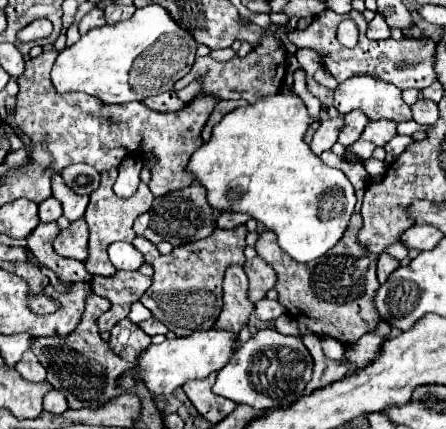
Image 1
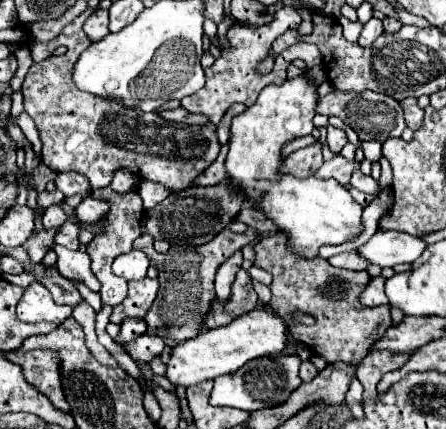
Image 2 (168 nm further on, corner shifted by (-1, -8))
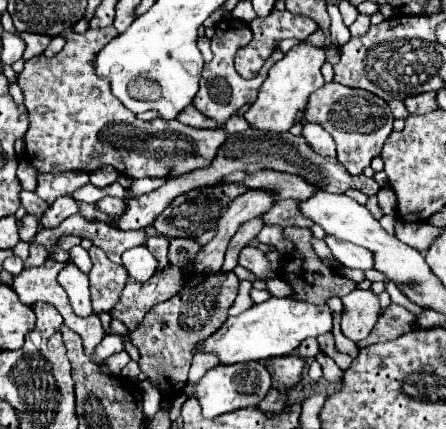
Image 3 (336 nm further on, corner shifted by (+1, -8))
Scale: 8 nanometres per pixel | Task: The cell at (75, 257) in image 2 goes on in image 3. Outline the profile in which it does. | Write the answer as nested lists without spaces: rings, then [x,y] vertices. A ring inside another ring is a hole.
[[[67,264],[59,274],[59,284],[69,296],[71,308],[77,316],[89,316],[93,314],[91,308],[91,296],[89,296],[89,280],[87,274],[83,274],[75,264]]]

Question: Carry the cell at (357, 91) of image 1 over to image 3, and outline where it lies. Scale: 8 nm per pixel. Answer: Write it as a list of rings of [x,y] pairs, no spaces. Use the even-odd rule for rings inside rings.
[[[337,82],[323,84],[323,88],[315,90],[309,96],[307,108],[303,110],[303,118],[331,132],[337,144],[337,160],[347,168],[351,176],[363,174],[363,170],[371,164],[371,160],[379,156],[383,142],[393,130],[393,116],[383,98],[367,90],[341,86]]]

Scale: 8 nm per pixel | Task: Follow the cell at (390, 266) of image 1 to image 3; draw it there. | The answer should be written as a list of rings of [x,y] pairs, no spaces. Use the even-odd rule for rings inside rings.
[[[353,290],[343,296],[343,318],[341,332],[353,342],[361,342],[373,330],[379,318],[379,298],[369,290]]]

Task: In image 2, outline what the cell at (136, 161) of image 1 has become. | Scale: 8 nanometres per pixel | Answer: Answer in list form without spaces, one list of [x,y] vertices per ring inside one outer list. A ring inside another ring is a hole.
[[[117,170],[117,172],[115,172],[113,182],[111,182],[111,188],[113,188],[117,194],[125,194],[125,192],[129,192],[133,186],[135,186],[135,176],[133,176],[129,170]]]

